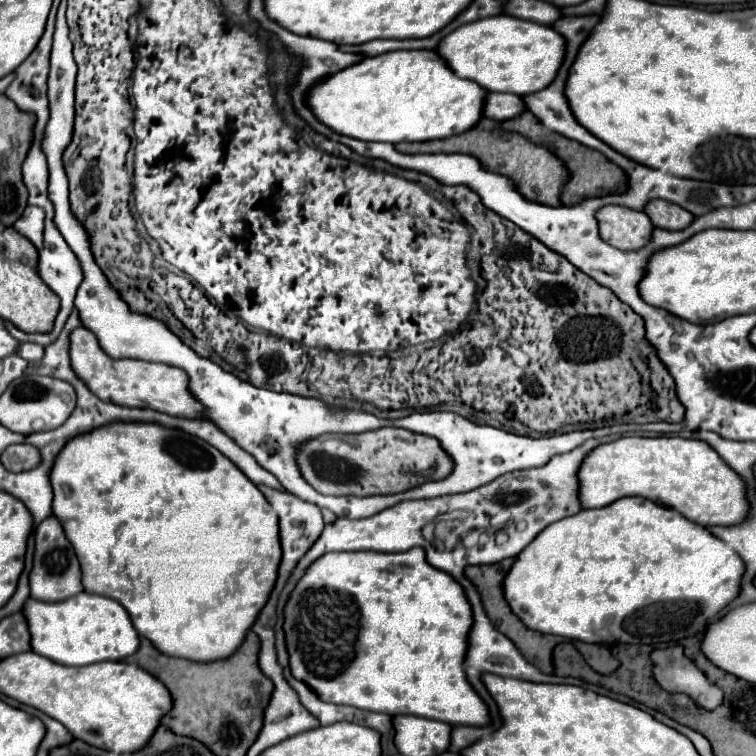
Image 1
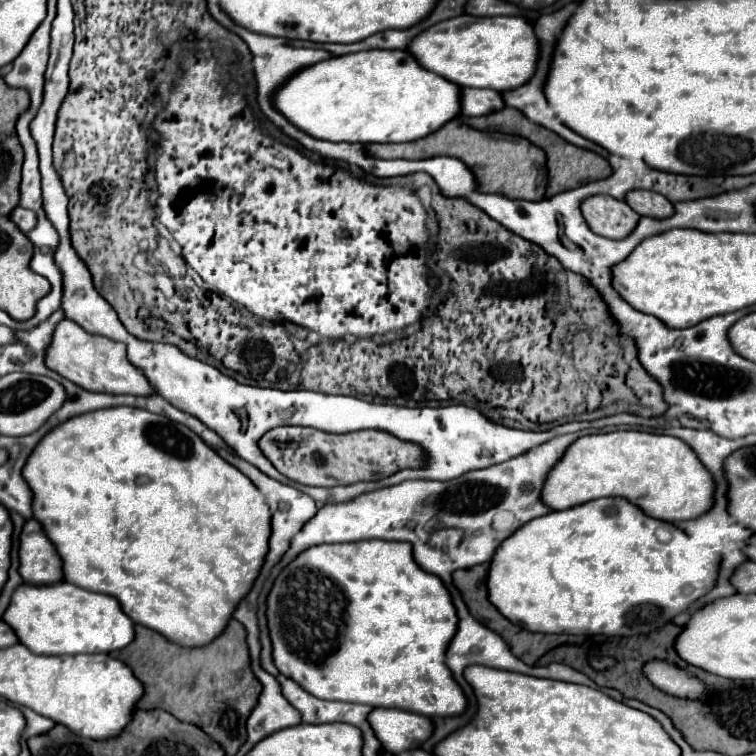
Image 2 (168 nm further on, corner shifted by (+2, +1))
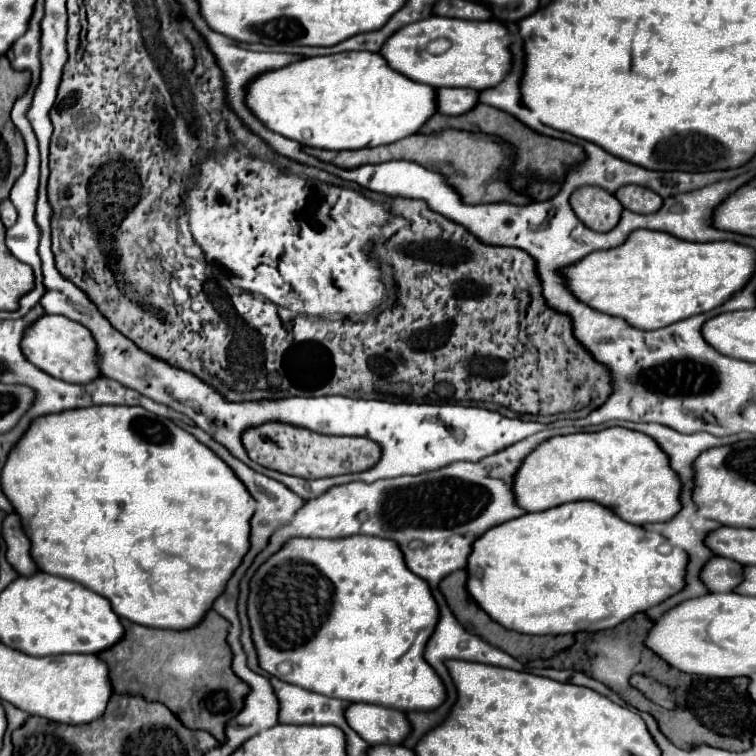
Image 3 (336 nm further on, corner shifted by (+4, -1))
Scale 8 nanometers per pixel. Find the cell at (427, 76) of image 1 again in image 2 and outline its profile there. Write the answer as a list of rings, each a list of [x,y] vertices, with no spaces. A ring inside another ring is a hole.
[[[359,51],[297,71],[273,99],[297,129],[333,143],[405,143],[459,115],[459,87],[423,69],[407,51]]]

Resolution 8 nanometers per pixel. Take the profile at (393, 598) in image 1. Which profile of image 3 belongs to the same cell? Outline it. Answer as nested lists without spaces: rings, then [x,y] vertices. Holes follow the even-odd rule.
[[[353,535],[353,537],[343,537],[343,539],[299,539],[299,537],[291,539],[279,553],[271,555],[267,559],[267,563],[263,563],[259,567],[259,571],[253,575],[247,609],[249,609],[251,631],[253,631],[253,643],[255,643],[257,655],[259,655],[259,665],[269,675],[273,675],[281,681],[299,685],[307,691],[313,691],[313,693],[319,693],[325,697],[345,699],[351,703],[375,703],[375,705],[407,703],[407,705],[387,705],[391,709],[399,709],[405,713],[435,711],[447,699],[447,693],[445,693],[443,683],[439,681],[439,675],[431,669],[431,665],[427,665],[427,661],[423,657],[425,645],[427,645],[431,633],[435,631],[435,625],[439,619],[439,607],[431,595],[427,581],[423,581],[421,577],[415,577],[415,573],[411,573],[407,569],[403,553],[395,541],[381,539],[381,537],[369,537],[369,535]]]

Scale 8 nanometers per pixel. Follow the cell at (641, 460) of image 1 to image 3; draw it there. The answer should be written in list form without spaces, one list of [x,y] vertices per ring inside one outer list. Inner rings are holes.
[[[609,427],[597,433],[573,433],[551,437],[535,453],[523,461],[523,469],[515,475],[515,497],[525,511],[545,511],[571,501],[597,501],[615,511],[623,521],[645,525],[669,521],[681,511],[681,479],[673,471],[667,453],[645,433],[623,427]]]

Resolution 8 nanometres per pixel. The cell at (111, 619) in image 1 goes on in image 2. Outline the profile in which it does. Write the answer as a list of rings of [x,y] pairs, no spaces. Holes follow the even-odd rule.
[[[21,583],[11,597],[11,603],[7,611],[3,613],[5,623],[17,631],[19,643],[23,643],[29,651],[37,655],[77,655],[77,653],[111,653],[117,649],[127,647],[135,633],[133,633],[133,621],[121,611],[121,605],[111,595],[93,593],[87,589],[81,589],[73,583],[53,583],[47,587],[35,587],[31,583]]]

